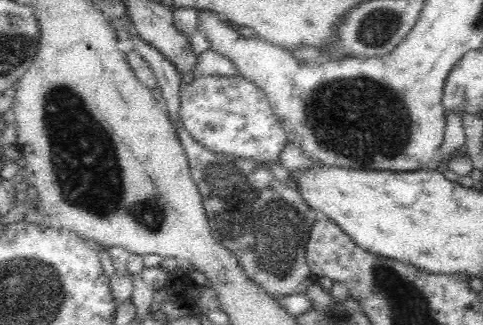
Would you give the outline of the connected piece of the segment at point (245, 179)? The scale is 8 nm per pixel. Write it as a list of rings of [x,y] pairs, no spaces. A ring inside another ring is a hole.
[[[138,37],[130,39],[156,76],[158,93],[165,99],[166,113],[184,148],[192,179],[202,196],[210,234],[224,249],[234,253],[246,276],[269,294],[305,293],[316,278],[308,266],[305,245],[320,213],[308,208],[294,187],[276,179],[268,167],[253,159],[214,153],[192,138],[184,130],[179,116],[180,88],[185,79],[158,49]]]

